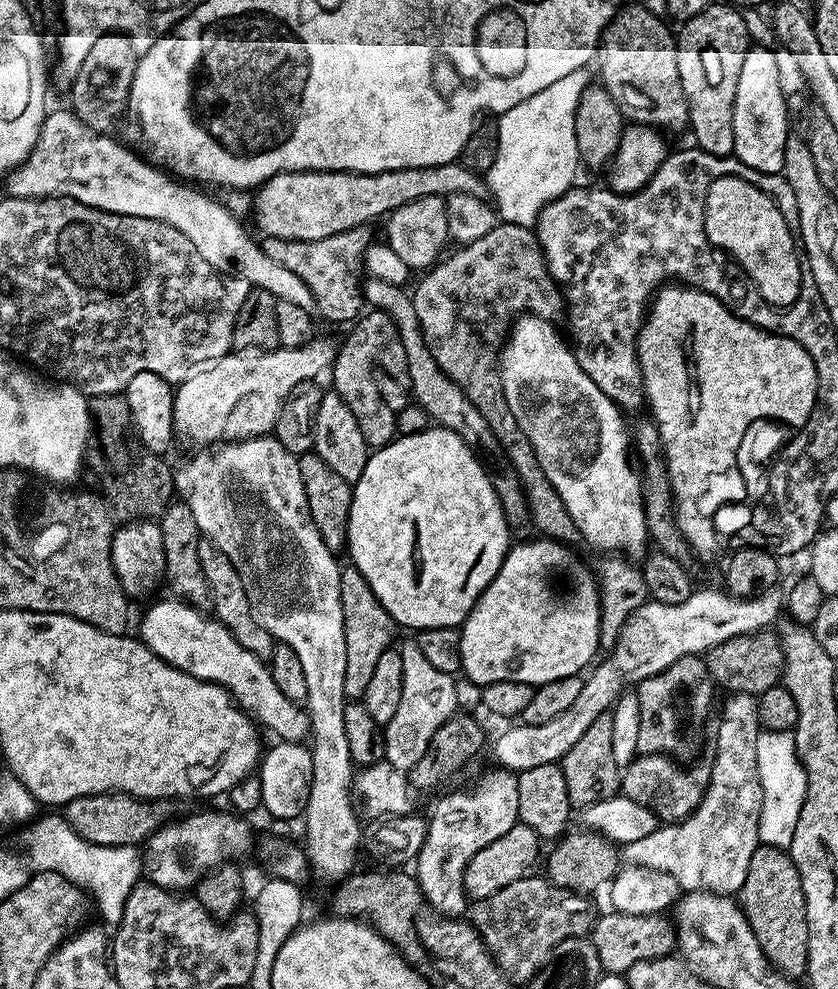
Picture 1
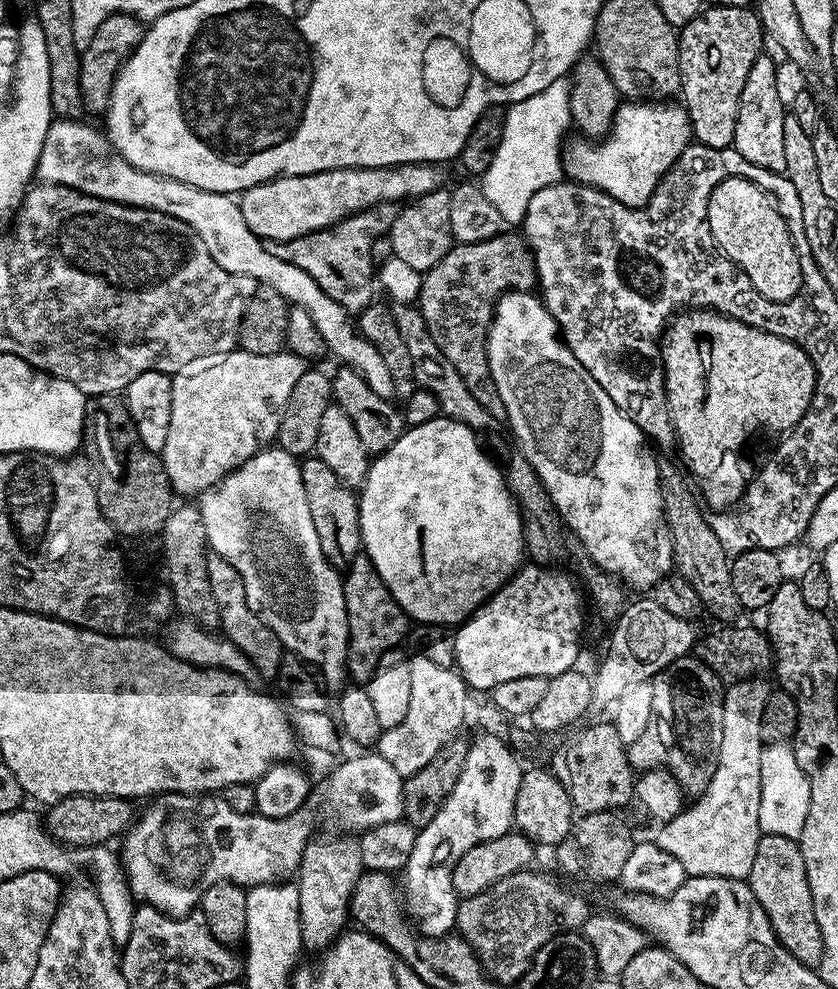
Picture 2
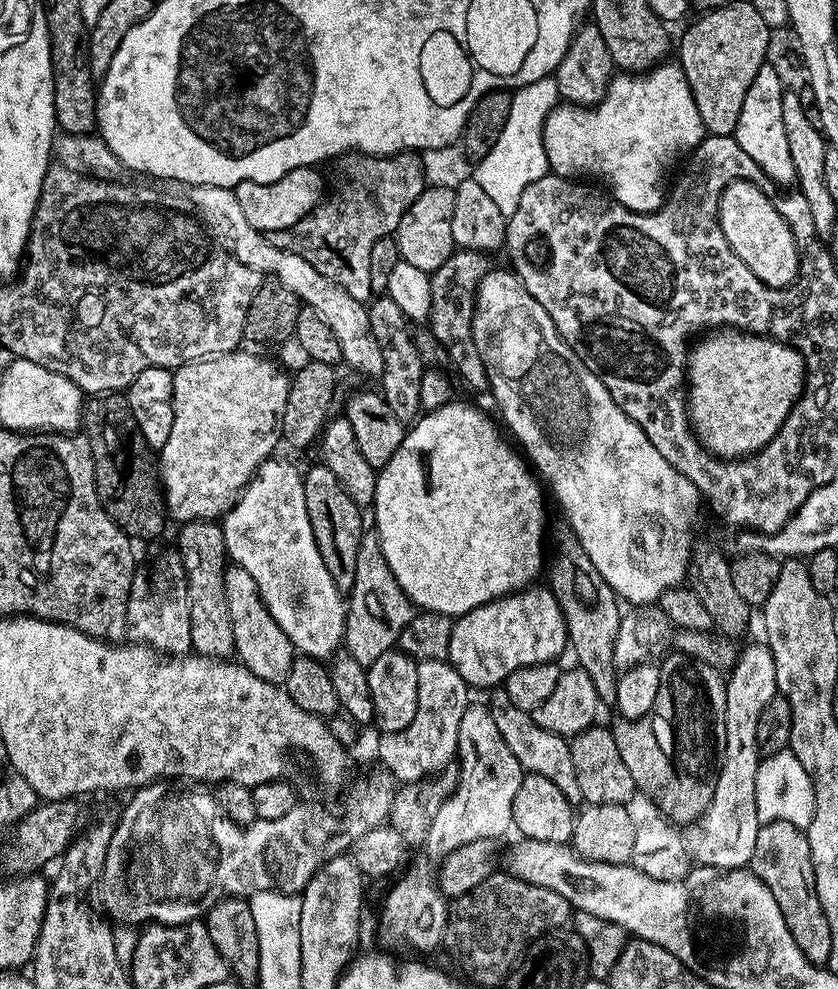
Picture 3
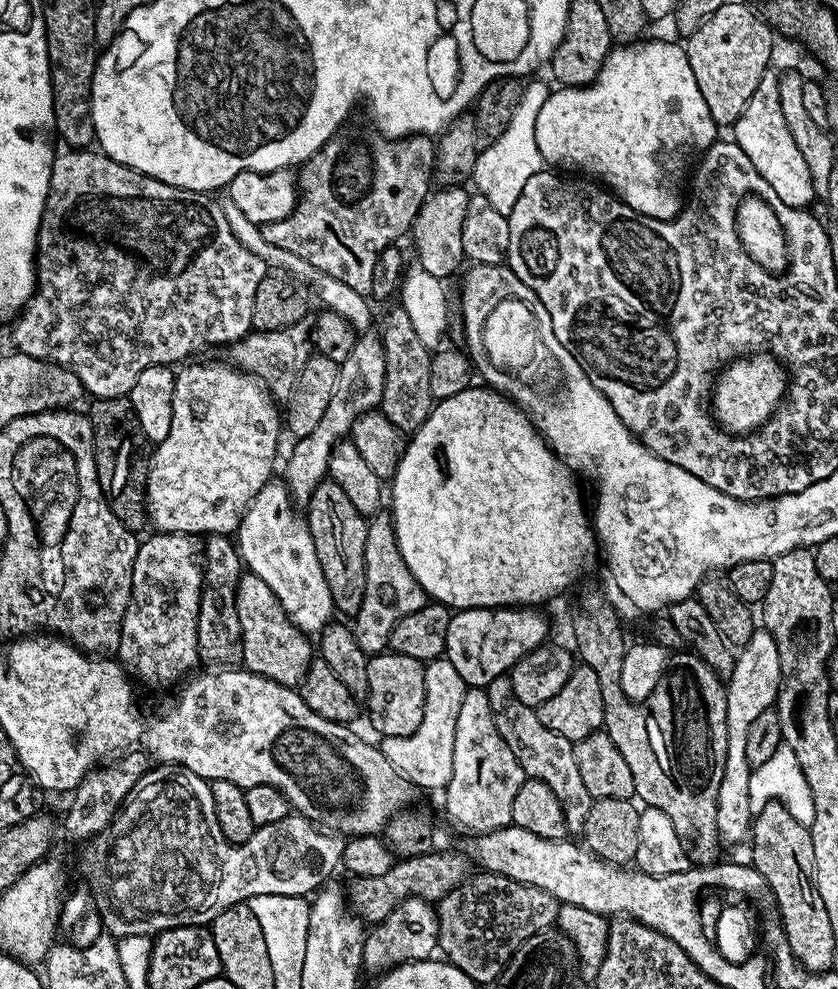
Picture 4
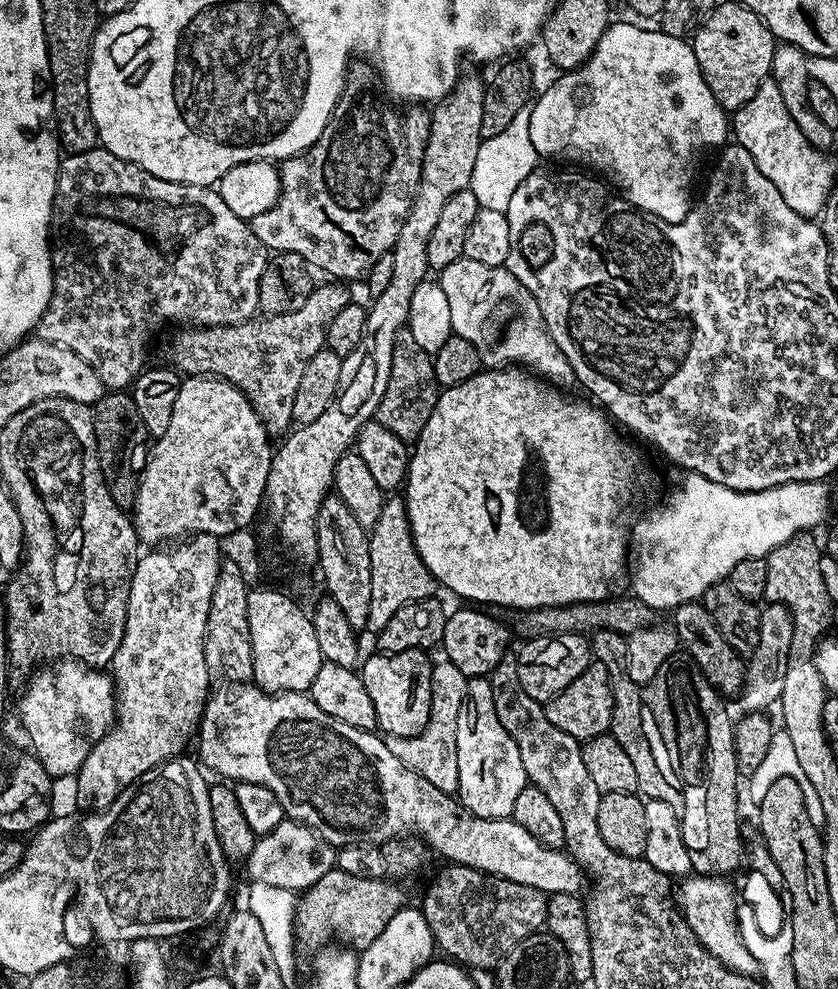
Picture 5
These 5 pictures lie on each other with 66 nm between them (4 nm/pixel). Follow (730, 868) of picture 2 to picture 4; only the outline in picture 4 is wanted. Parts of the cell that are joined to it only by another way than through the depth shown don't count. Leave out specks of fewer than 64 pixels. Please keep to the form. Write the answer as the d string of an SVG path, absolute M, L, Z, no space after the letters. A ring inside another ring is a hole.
M758 630L746 642L736 656L736 669L726 680L726 766L722 776L722 786L718 794L718 822L720 823L720 834L725 841L736 844L739 840L747 841L750 836L750 829L754 815L750 810L749 785L753 768L749 766L746 758L746 742L750 738L750 725L754 718L762 714L762 710L773 707L776 702L776 695L780 693L780 675L782 666L778 658L778 646L771 632Z

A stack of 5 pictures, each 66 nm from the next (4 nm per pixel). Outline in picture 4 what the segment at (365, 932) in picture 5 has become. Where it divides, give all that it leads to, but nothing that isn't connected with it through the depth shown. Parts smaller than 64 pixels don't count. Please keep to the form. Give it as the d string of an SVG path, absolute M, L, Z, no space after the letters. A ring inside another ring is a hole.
M433 850L421 856L400 858L393 863L386 874L374 878L353 876L346 884L346 899L353 912L357 913L365 925L381 924L403 900L416 896L419 900L437 902L462 884L470 875L470 860L460 852L439 852Z

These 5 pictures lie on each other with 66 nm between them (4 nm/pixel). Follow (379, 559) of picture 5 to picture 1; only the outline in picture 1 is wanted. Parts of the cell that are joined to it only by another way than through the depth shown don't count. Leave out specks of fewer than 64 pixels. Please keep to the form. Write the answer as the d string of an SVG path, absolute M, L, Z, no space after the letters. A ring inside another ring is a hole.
M351 566L341 567L340 570L340 597L342 598L342 618L344 619L344 633L346 634L346 682L344 683L344 695L349 701L359 701L366 694L366 686L370 686L370 678L374 675L374 670L378 663L378 658L382 658L384 652L393 647L392 639L398 633L396 621L390 618L390 614L378 602L374 590L362 578L362 574L357 568Z

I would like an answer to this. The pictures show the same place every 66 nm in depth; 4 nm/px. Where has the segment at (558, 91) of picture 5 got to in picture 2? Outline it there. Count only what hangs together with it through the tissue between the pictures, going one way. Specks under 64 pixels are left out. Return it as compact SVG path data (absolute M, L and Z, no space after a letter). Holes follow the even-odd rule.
M680 102L621 103L612 131L599 142L588 138L569 139L562 148L562 172L569 181L598 188L631 208L642 208L654 194L676 159L693 143L692 123Z

